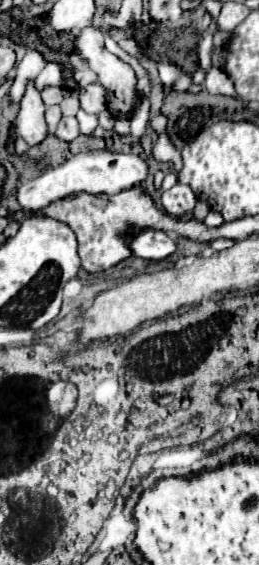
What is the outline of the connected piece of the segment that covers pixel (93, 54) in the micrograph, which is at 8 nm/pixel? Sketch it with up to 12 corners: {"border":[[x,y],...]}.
{"border":[[85,28],[75,54],[99,76],[109,110],[131,116],[139,98],[135,72]]}

